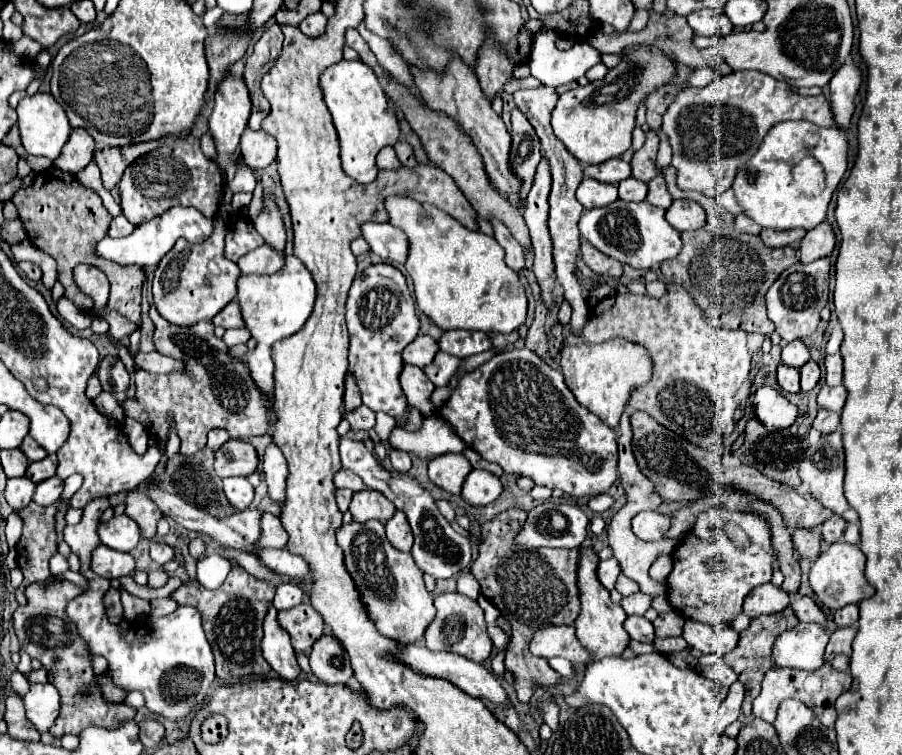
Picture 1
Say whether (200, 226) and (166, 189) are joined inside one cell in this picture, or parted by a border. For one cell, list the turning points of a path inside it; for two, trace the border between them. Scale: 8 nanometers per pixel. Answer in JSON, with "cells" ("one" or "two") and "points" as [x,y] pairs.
{"cells":"two","points":[[136,227],[162,216],[173,206],[196,208],[203,216],[212,219]]}

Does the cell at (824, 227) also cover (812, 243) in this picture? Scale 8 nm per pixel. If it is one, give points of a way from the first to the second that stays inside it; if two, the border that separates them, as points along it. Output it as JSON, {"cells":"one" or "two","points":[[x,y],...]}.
{"cells":"one","points":[[820,238]]}

